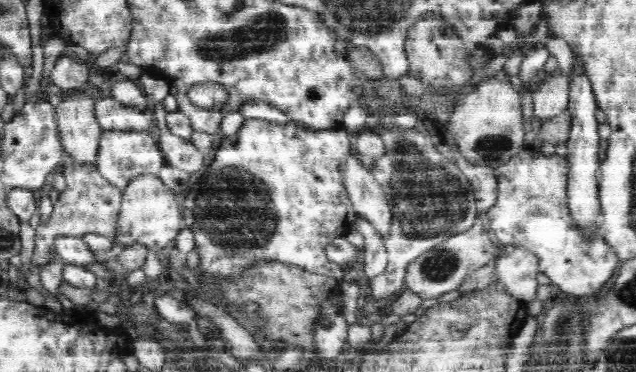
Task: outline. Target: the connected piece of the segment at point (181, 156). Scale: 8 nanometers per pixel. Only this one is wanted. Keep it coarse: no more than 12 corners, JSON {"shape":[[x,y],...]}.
{"shape":[[162,101],[154,105],[156,140],[166,163],[192,174],[204,168],[204,153],[172,135]]}

